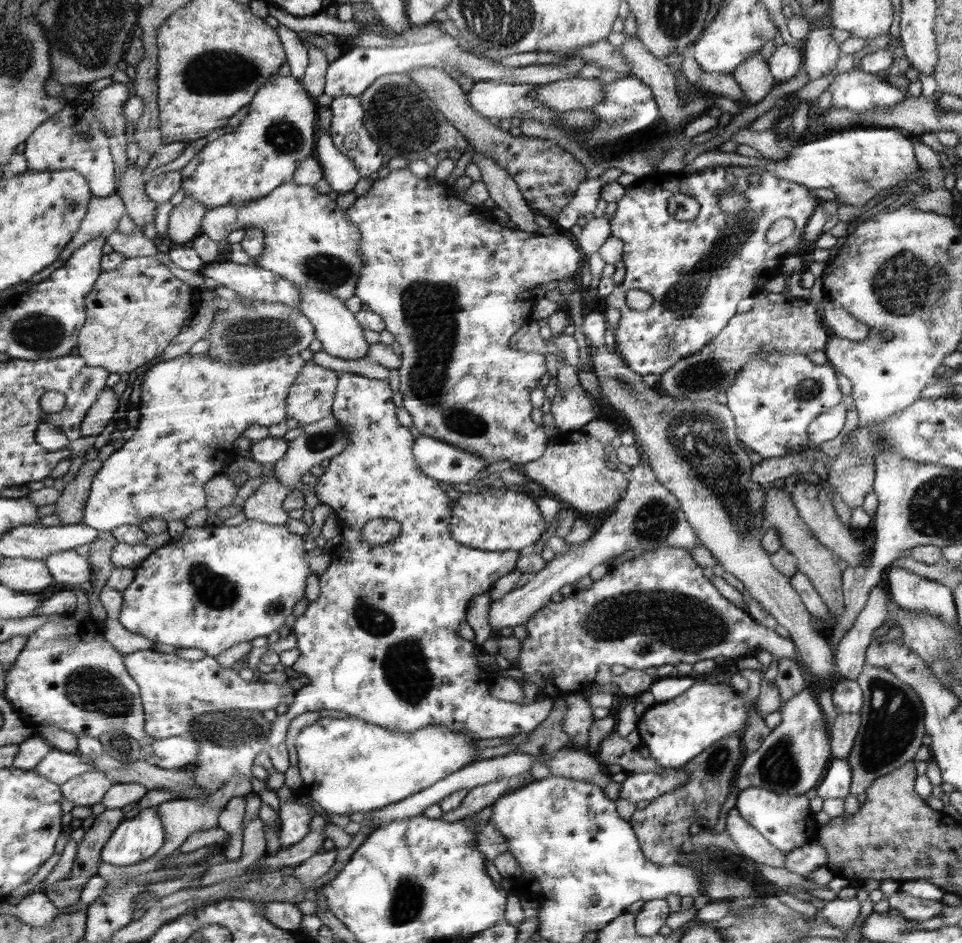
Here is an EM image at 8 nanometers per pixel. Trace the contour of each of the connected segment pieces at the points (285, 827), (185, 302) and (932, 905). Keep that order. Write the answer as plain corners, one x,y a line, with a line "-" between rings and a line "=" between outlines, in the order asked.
298,795
294,799
280,803
279,819
281,829
279,831
280,844
282,848
295,845
310,832
310,810
298,802
=
142,256
124,260
116,270
103,270
92,292
86,297
88,317
78,337
79,355
85,358
85,362
90,366
105,368
110,373
121,375
134,372
138,366
162,355
166,346
180,334
180,328
184,326
186,318
196,312
194,302
196,294
192,292
192,288
178,280
166,265
156,259
=
897,892
894,896
888,896
889,906
898,909
906,918
912,922
924,922
942,912
942,902
926,900
910,896
905,892

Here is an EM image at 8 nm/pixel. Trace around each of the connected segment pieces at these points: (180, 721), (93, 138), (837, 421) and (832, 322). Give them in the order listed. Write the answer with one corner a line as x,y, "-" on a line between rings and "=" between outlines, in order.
139,647
123,656
129,674
140,684
144,700
145,732
150,738
168,739
172,736
190,734
192,722
210,712
223,710
274,710
280,704
289,705
297,698
297,692
288,682
281,686
258,680
242,680
238,672
222,667
217,659
207,656
191,662
177,654
158,653
=
97,98
88,102
66,102
60,112
44,121
25,141
28,171
76,170
89,180
94,196
108,198
117,192
113,180
112,139
97,118
=
836,405
833,409
816,417
809,425
809,442
812,447
836,438
844,426
847,408
=
828,297
823,300
824,320
823,322
835,335
847,338
853,341
861,341
868,336
869,327
859,322
852,314
849,314
838,301
833,301

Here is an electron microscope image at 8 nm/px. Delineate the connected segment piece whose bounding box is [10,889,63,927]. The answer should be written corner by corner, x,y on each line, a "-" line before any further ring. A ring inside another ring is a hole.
43,889
32,891
10,911
13,916
17,916
18,920
21,920
24,924
38,927
50,926
53,919
62,912
63,910
50,902

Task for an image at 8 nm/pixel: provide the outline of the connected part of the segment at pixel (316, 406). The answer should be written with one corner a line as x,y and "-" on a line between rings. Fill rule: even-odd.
307,362
297,376
286,399
287,419
295,418
301,426
321,421
333,412
334,392
339,374
329,367

